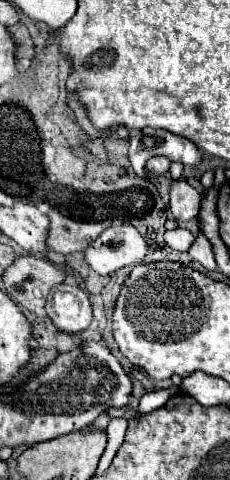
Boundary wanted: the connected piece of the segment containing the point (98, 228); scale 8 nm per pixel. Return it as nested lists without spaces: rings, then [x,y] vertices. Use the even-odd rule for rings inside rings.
[[[56,208],[48,210],[50,228],[46,236],[46,246],[52,252],[70,254],[70,252],[82,252],[88,242],[96,240],[104,228],[110,226],[110,220],[104,222],[76,222],[74,218],[68,218],[60,214]]]

